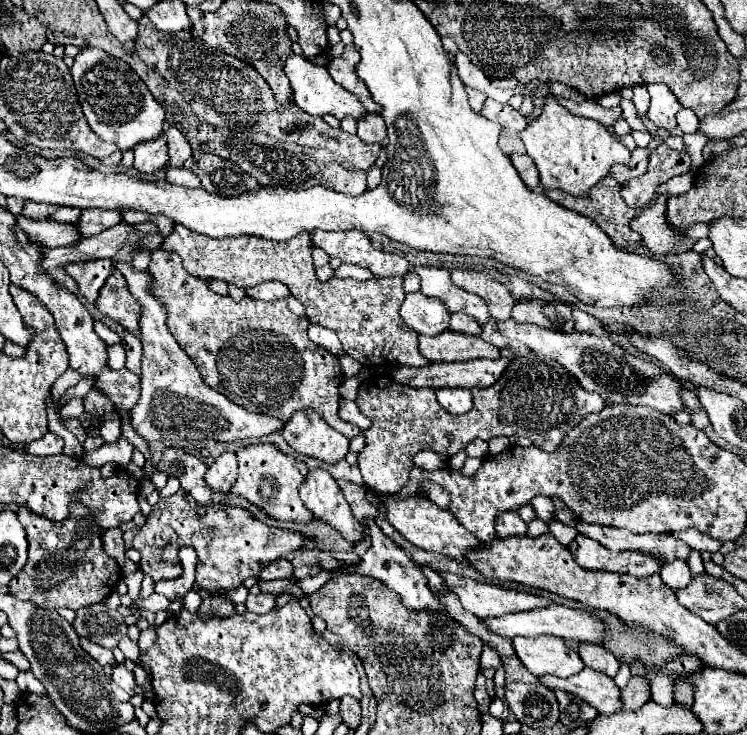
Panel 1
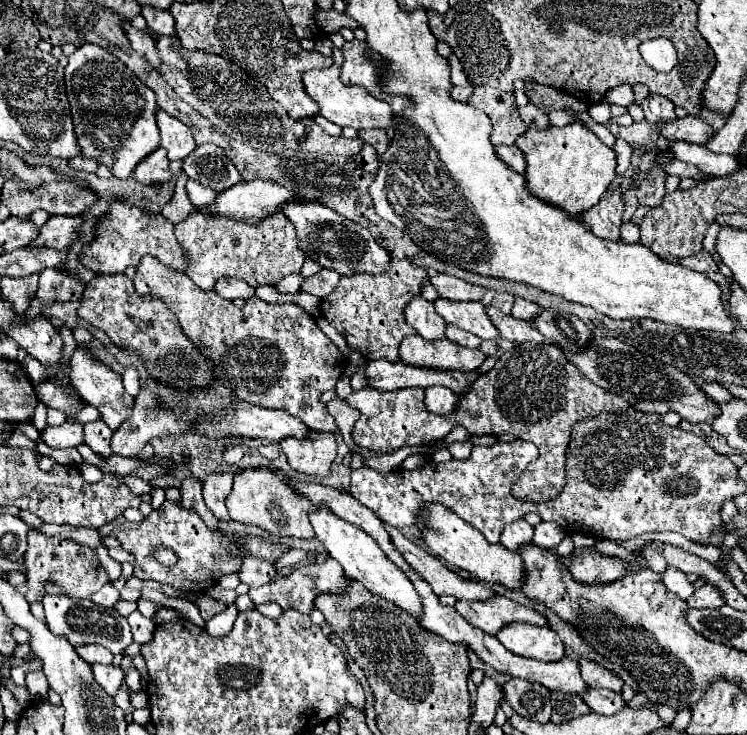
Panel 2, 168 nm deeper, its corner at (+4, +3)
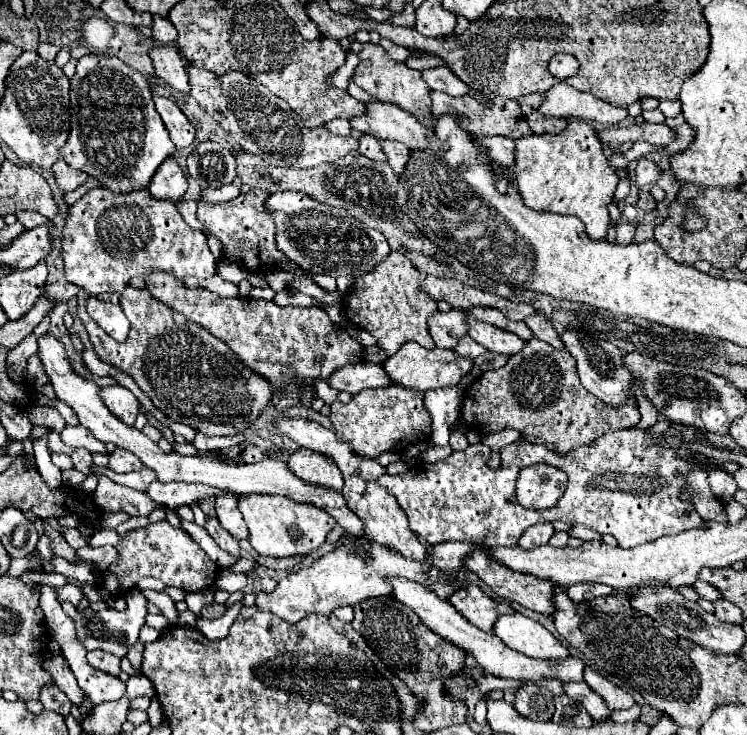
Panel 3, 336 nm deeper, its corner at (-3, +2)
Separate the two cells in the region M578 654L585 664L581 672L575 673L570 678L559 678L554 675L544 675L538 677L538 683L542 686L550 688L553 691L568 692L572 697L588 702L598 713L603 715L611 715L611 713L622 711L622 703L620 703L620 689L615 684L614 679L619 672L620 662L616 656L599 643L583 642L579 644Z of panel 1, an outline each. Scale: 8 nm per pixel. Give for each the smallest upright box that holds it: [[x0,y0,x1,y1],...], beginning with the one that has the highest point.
[[578,643,621,678],[538,667,622,715]]

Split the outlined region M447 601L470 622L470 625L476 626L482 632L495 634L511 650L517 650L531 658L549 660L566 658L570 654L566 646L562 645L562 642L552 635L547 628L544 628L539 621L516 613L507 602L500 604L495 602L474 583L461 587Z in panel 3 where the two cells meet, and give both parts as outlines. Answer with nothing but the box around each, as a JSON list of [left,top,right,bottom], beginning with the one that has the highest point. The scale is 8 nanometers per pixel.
[[447,583,515,633],[493,613,570,659]]

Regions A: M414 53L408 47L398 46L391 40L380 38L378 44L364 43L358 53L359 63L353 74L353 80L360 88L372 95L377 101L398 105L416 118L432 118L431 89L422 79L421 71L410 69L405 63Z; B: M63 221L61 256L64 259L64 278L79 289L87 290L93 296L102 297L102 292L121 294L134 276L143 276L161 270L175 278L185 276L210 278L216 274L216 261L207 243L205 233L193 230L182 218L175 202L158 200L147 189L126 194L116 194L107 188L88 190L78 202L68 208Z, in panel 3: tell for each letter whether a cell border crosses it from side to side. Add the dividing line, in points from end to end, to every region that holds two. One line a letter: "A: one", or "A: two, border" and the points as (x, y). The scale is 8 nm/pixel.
A: two, border (378, 43), (391, 57), (404, 62)
B: one

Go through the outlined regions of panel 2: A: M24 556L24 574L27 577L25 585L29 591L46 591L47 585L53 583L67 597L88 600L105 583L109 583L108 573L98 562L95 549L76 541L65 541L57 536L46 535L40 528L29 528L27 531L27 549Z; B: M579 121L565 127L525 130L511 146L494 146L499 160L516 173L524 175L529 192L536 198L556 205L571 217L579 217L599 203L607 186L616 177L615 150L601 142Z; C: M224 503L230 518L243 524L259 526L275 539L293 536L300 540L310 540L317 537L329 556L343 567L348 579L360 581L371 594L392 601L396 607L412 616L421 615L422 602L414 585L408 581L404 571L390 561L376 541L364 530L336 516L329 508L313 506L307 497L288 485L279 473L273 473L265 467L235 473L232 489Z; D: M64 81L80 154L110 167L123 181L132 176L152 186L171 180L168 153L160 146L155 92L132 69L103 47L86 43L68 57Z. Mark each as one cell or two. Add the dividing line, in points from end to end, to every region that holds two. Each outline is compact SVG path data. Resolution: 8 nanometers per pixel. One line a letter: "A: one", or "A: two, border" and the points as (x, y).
A: one
B: two, border (514, 145), (522, 153), (526, 163), (524, 174)
C: two, border (315, 507), (307, 514), (314, 535)
D: two, border (159, 147), (150, 152), (133, 169), (132, 175)

